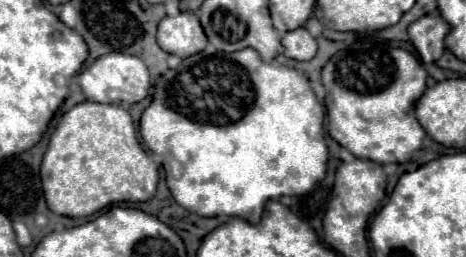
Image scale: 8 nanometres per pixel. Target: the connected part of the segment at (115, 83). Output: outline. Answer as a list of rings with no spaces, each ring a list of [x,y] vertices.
[[[110,52],[100,56],[92,66],[88,66],[86,70],[82,70],[78,74],[78,82],[82,92],[86,94],[86,98],[90,102],[100,102],[100,104],[134,104],[140,102],[148,96],[148,88],[150,88],[150,74],[146,64],[136,58],[136,56],[128,56],[128,54],[120,54],[120,52]]]

